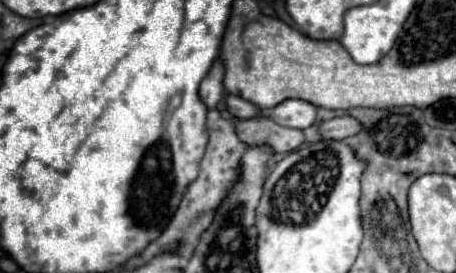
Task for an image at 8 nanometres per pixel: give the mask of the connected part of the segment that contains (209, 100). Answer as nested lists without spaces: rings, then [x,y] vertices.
[[[216,59],[216,63],[212,65],[212,69],[208,71],[206,79],[200,85],[200,99],[208,109],[214,109],[218,105],[218,101],[222,99],[222,91],[224,91],[222,79],[224,79],[224,67]]]

